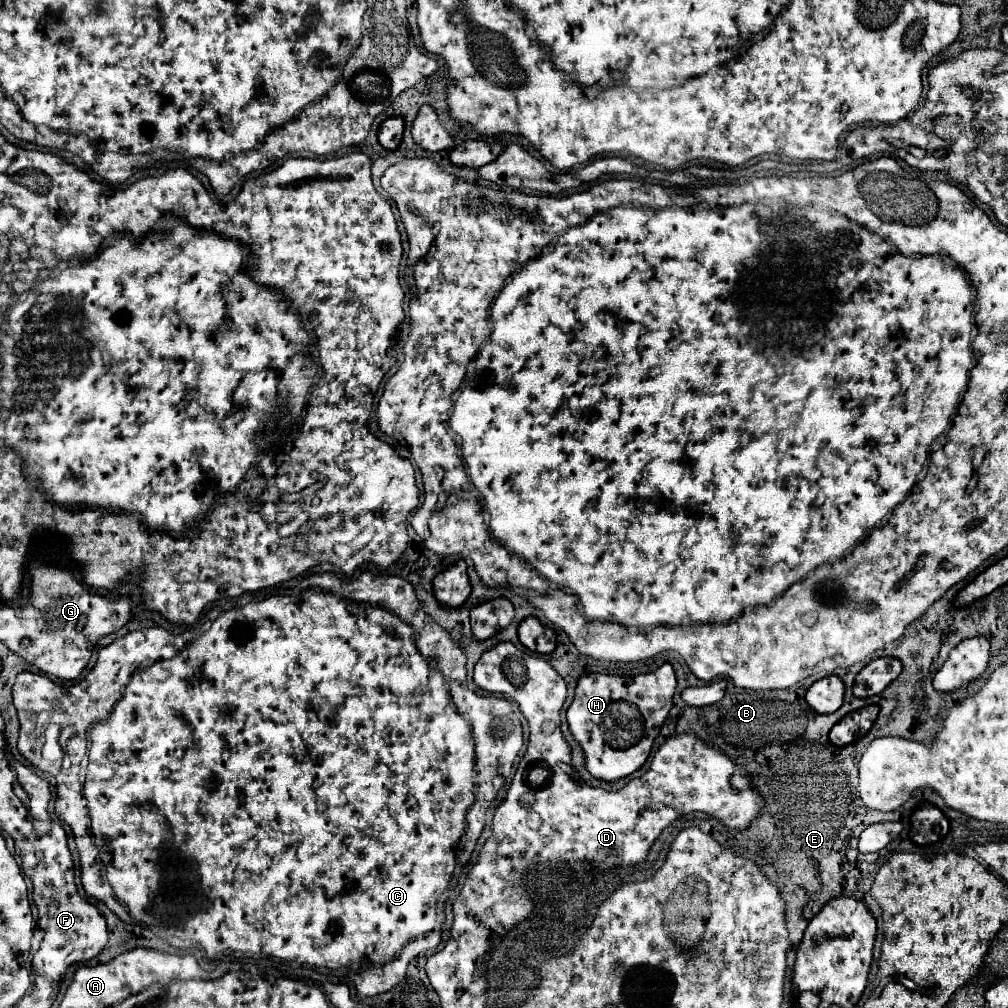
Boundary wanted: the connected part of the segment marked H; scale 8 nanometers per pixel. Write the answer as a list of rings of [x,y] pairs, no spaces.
[[[669,662],[659,666],[655,672],[639,674],[639,676],[631,676],[631,678],[599,674],[599,672],[583,674],[577,682],[575,698],[573,698],[571,706],[567,708],[567,722],[569,722],[569,728],[575,736],[575,740],[585,750],[587,770],[595,778],[601,778],[607,782],[613,782],[613,780],[619,780],[623,776],[637,772],[649,758],[653,742],[661,730],[661,724],[673,706],[673,692],[675,692],[675,672]]]

